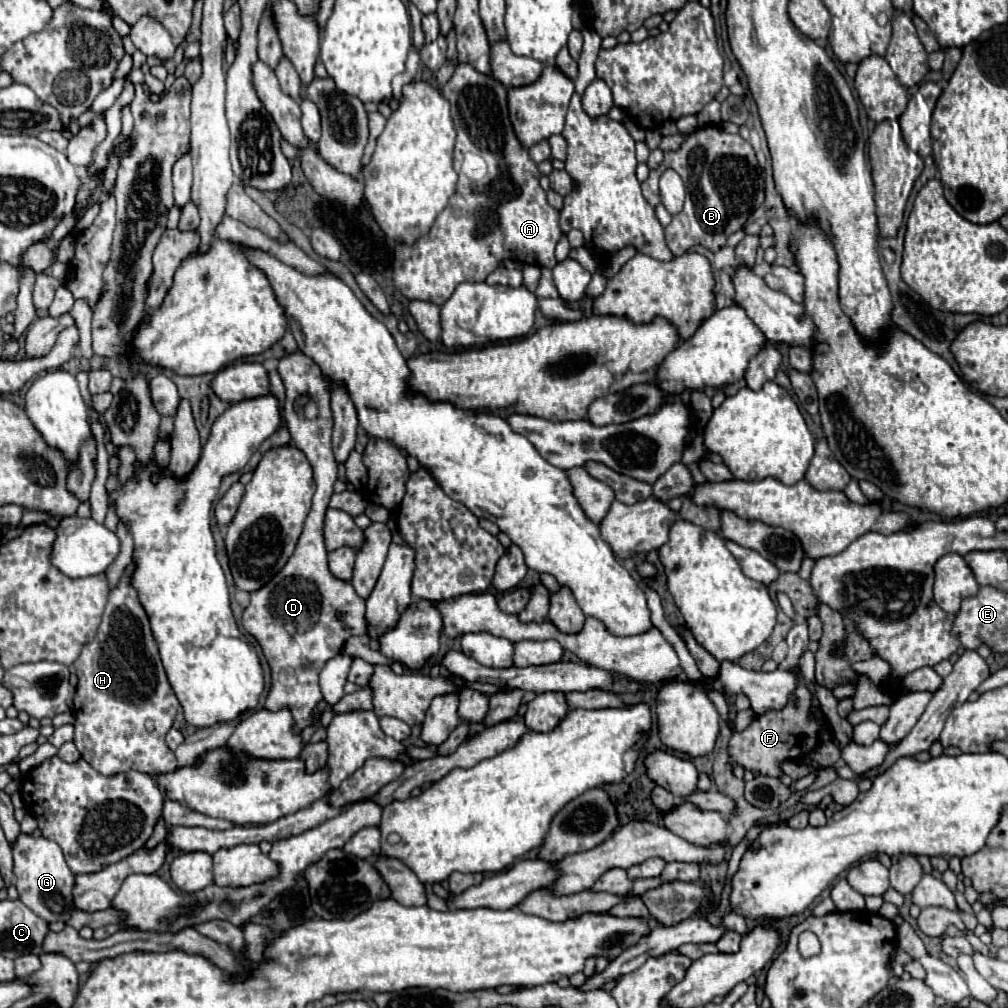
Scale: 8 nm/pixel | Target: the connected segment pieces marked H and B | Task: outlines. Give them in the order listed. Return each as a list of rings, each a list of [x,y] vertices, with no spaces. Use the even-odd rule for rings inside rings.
[[[128,565],[124,579],[116,585],[116,589],[110,591],[102,623],[96,633],[96,641],[86,645],[72,663],[72,673],[78,675],[80,683],[76,687],[76,699],[74,701],[74,743],[80,751],[80,755],[102,775],[114,775],[114,773],[124,773],[124,771],[142,771],[148,775],[156,773],[168,773],[178,767],[174,753],[168,749],[164,743],[164,735],[170,731],[176,711],[178,711],[178,699],[166,679],[158,647],[154,643],[152,631],[150,631],[150,621],[138,601],[136,589],[130,585],[130,575],[132,575],[134,565]]]
[[[716,125],[700,127],[684,139],[680,149],[664,153],[664,161],[652,169],[650,177],[642,183],[642,195],[648,203],[658,203],[658,179],[668,167],[678,171],[686,185],[684,209],[664,229],[666,245],[674,255],[684,255],[694,245],[702,245],[710,251],[722,249],[728,237],[742,229],[764,201],[764,181],[752,145],[740,135],[726,133]]]

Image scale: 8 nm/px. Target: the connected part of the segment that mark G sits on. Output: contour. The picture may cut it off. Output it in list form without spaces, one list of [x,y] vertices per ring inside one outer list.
[[[20,833],[10,849],[14,855],[14,877],[20,901],[48,923],[66,921],[68,915],[76,909],[72,899],[74,875],[68,869],[58,843],[48,837],[34,837],[28,833]]]

